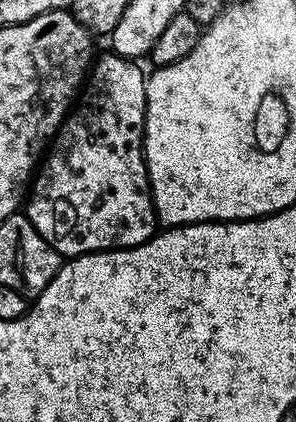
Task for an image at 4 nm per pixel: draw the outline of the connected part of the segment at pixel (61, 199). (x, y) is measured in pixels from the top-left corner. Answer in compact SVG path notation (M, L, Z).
M114 54L103 56L100 60L98 57L92 63L77 103L50 141L30 181L25 196L27 221L60 257L74 258L90 252L135 248L156 235L157 217L147 183L147 163L143 157L147 76L135 64L138 63L134 59Z

